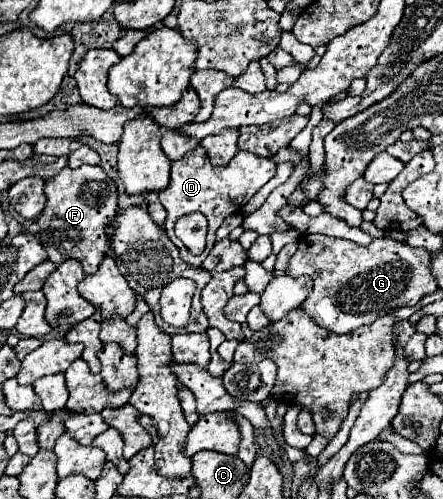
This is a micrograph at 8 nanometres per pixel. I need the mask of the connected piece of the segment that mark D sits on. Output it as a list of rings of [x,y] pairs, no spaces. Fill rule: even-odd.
[[[197,145],[197,149],[193,149],[193,153],[187,153],[181,161],[173,163],[171,181],[159,193],[159,199],[161,199],[161,205],[167,211],[165,231],[167,231],[169,239],[177,245],[181,257],[185,257],[187,265],[201,267],[201,263],[205,261],[205,257],[209,255],[209,251],[211,251],[211,247],[215,243],[215,233],[221,227],[223,219],[233,215],[233,213],[239,213],[243,201],[247,203],[269,179],[275,177],[275,169],[277,169],[275,161],[261,159],[261,157],[257,157],[253,153],[245,153],[245,151],[239,151],[239,155],[229,161],[229,165],[215,167],[215,165],[211,165],[211,161],[209,161],[209,157],[207,157],[207,153],[205,153],[205,149],[201,145]],[[189,213],[203,213],[207,217],[207,223],[209,223],[206,246],[201,255],[191,255],[185,249],[185,245],[175,237],[175,231],[173,231],[175,221],[179,217],[183,217],[183,215],[189,215]]]

